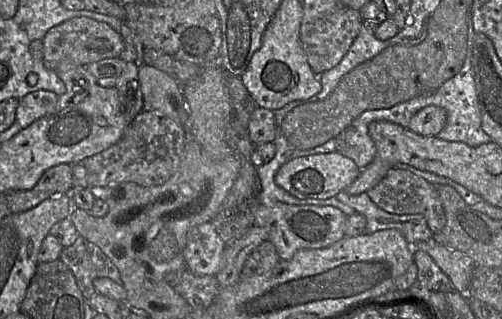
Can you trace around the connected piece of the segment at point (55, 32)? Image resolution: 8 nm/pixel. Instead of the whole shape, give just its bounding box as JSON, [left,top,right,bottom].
[42,16,125,71]

